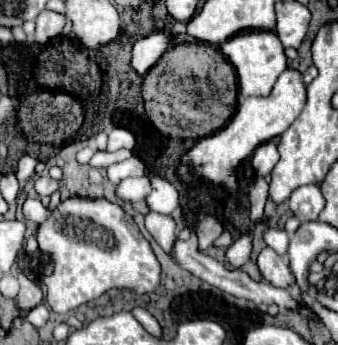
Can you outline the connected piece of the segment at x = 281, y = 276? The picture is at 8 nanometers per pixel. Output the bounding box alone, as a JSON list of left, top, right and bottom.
[258,247,294,289]

